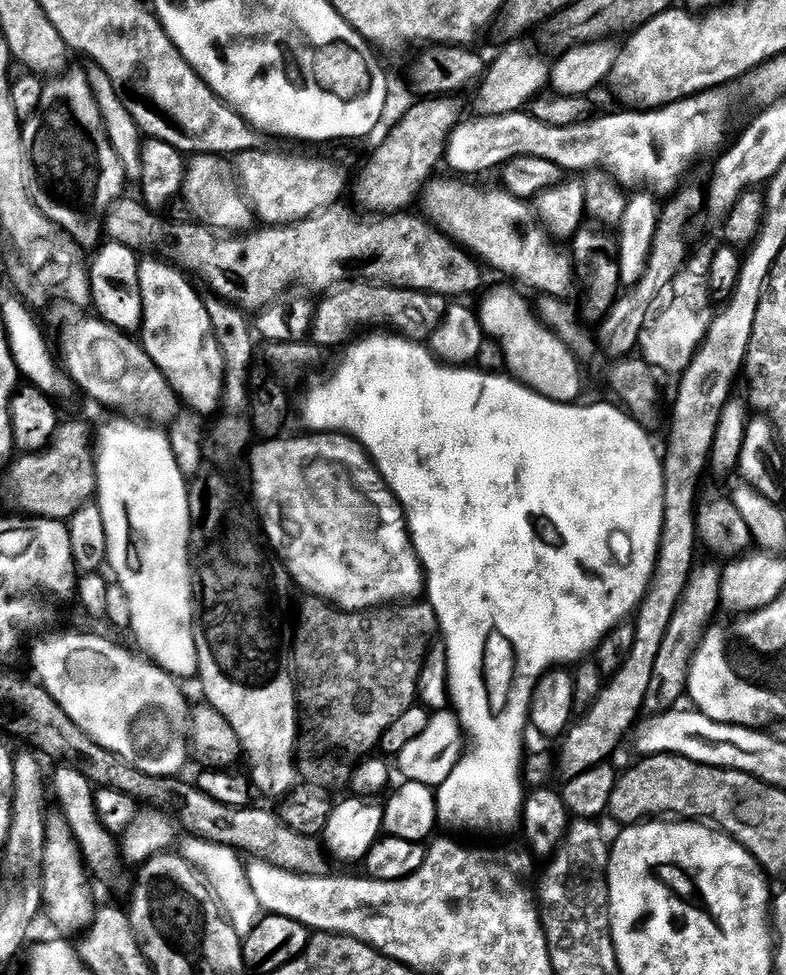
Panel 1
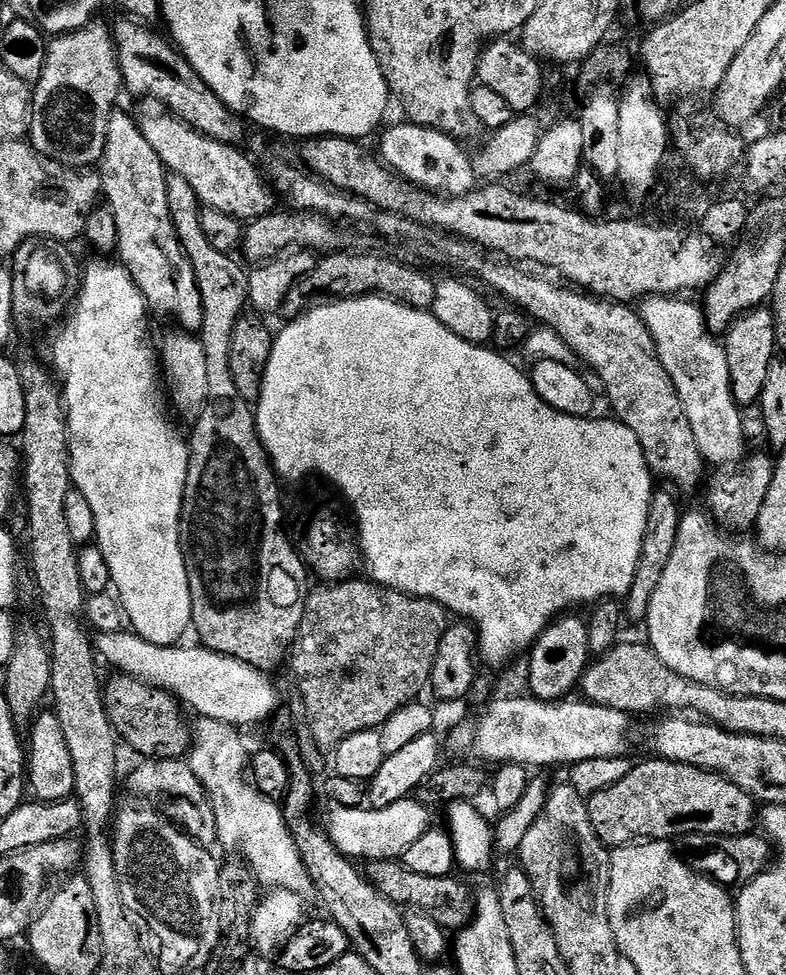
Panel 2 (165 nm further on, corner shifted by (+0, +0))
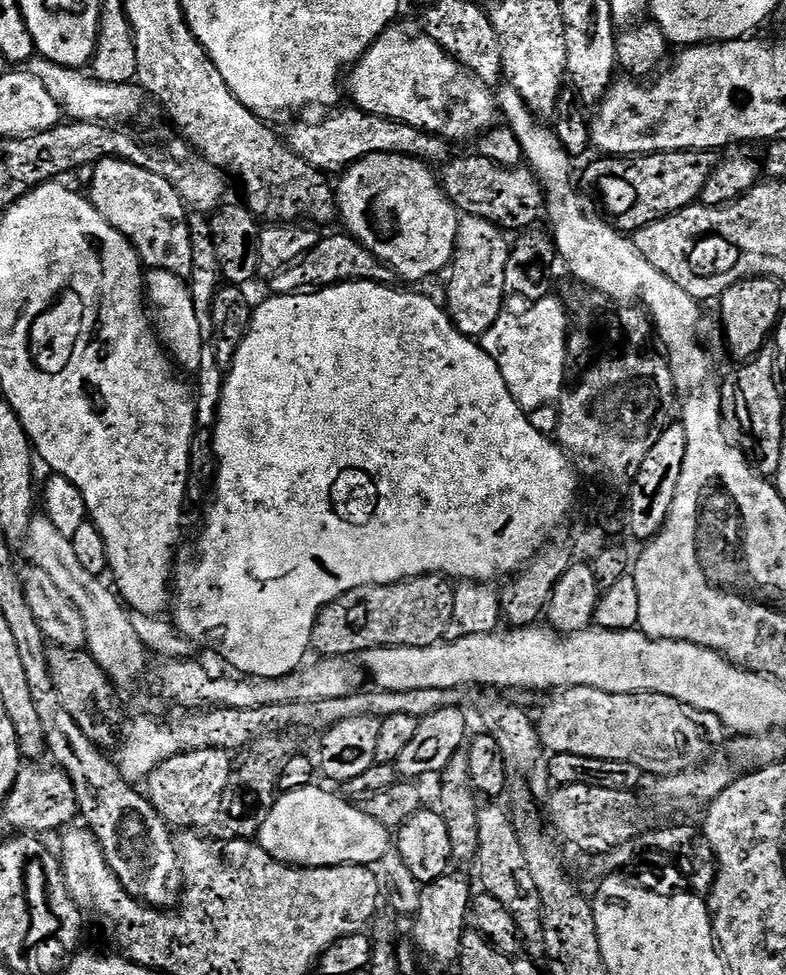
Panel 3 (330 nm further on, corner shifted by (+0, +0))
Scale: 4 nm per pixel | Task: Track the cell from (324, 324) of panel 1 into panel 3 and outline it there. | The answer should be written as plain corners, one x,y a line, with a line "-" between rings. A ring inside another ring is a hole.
347,234
340,236
325,235
304,256
300,256
290,266
278,270
270,277
271,291
277,296
290,296
297,290
319,290
331,288
333,284
346,284
350,280
373,280
376,284
391,285
394,273
387,264
383,264
366,246
362,246

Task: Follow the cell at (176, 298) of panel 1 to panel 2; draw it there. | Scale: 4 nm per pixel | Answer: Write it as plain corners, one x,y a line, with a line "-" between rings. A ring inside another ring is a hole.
121,110
110,114
110,126
106,130
106,150
100,159
99,187
112,209
114,222
118,222
116,252
119,263
132,275
132,280
143,294
153,313
177,320
183,331
199,333
202,326
202,294
196,285
194,270
184,257
182,246
170,218
166,203
166,182
169,173
164,163
154,154
150,142
142,134
137,119

